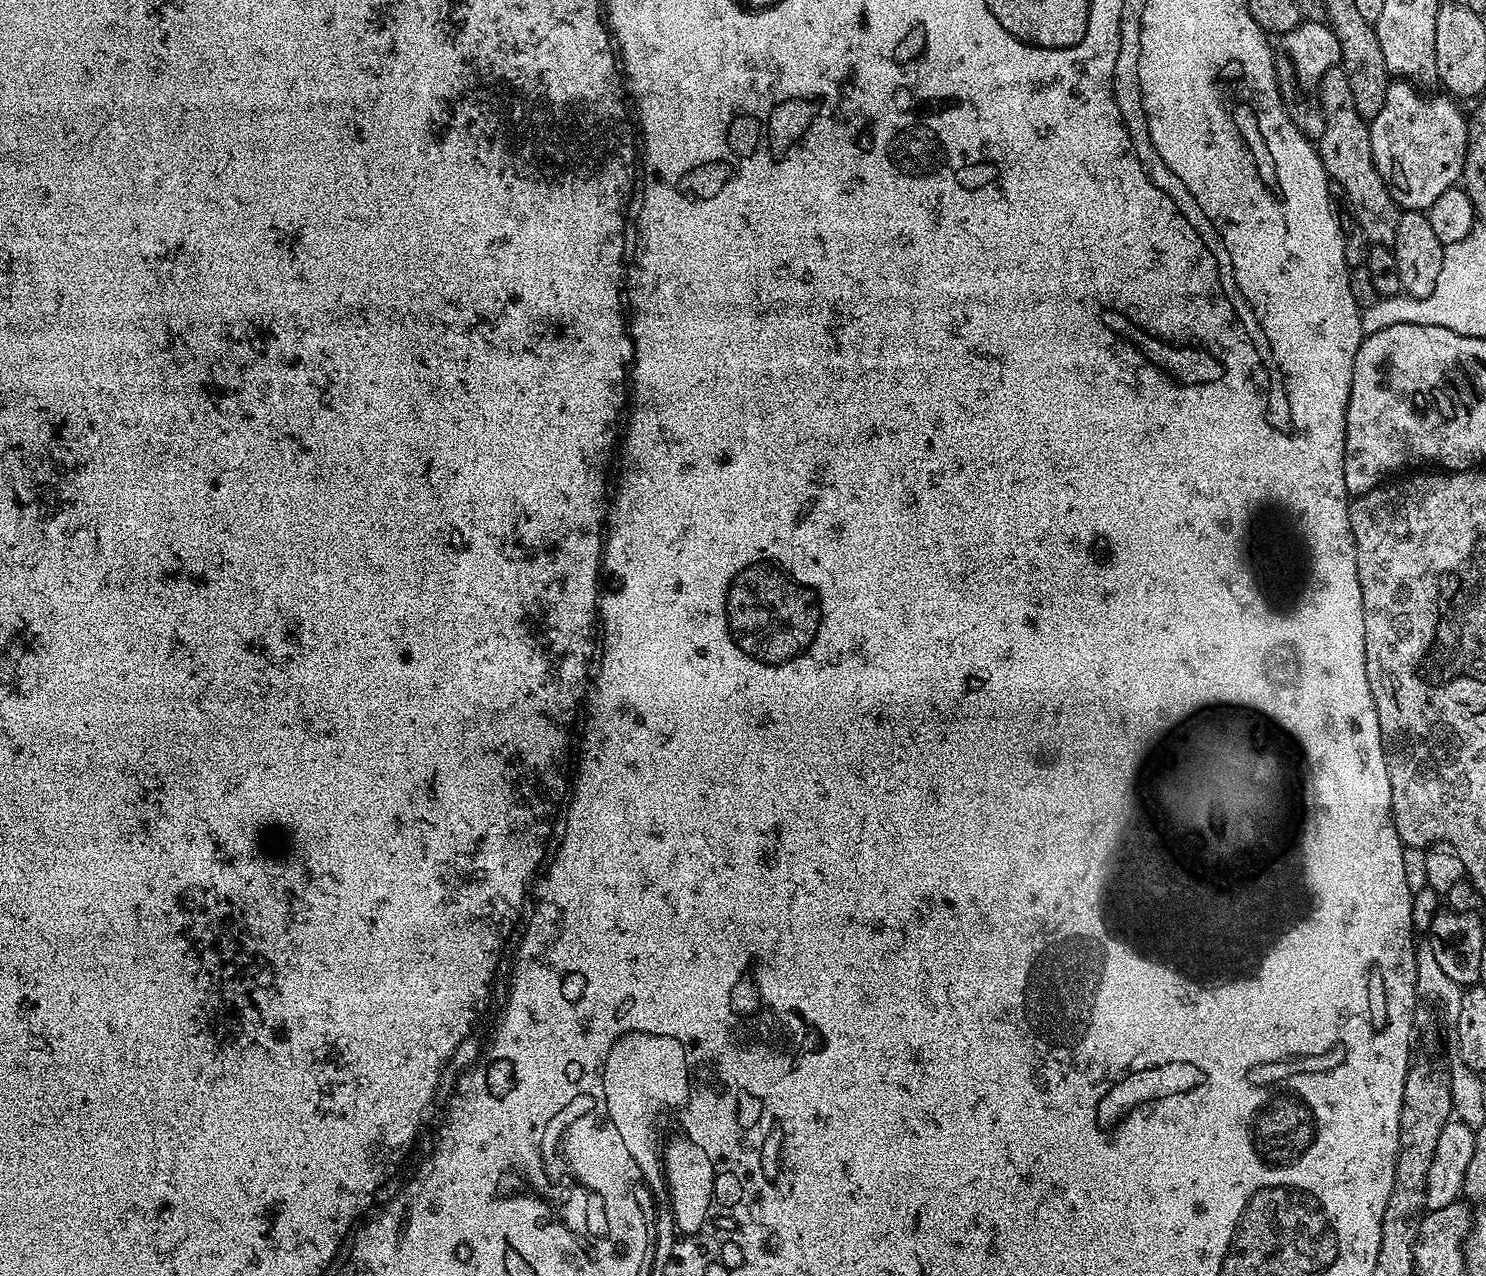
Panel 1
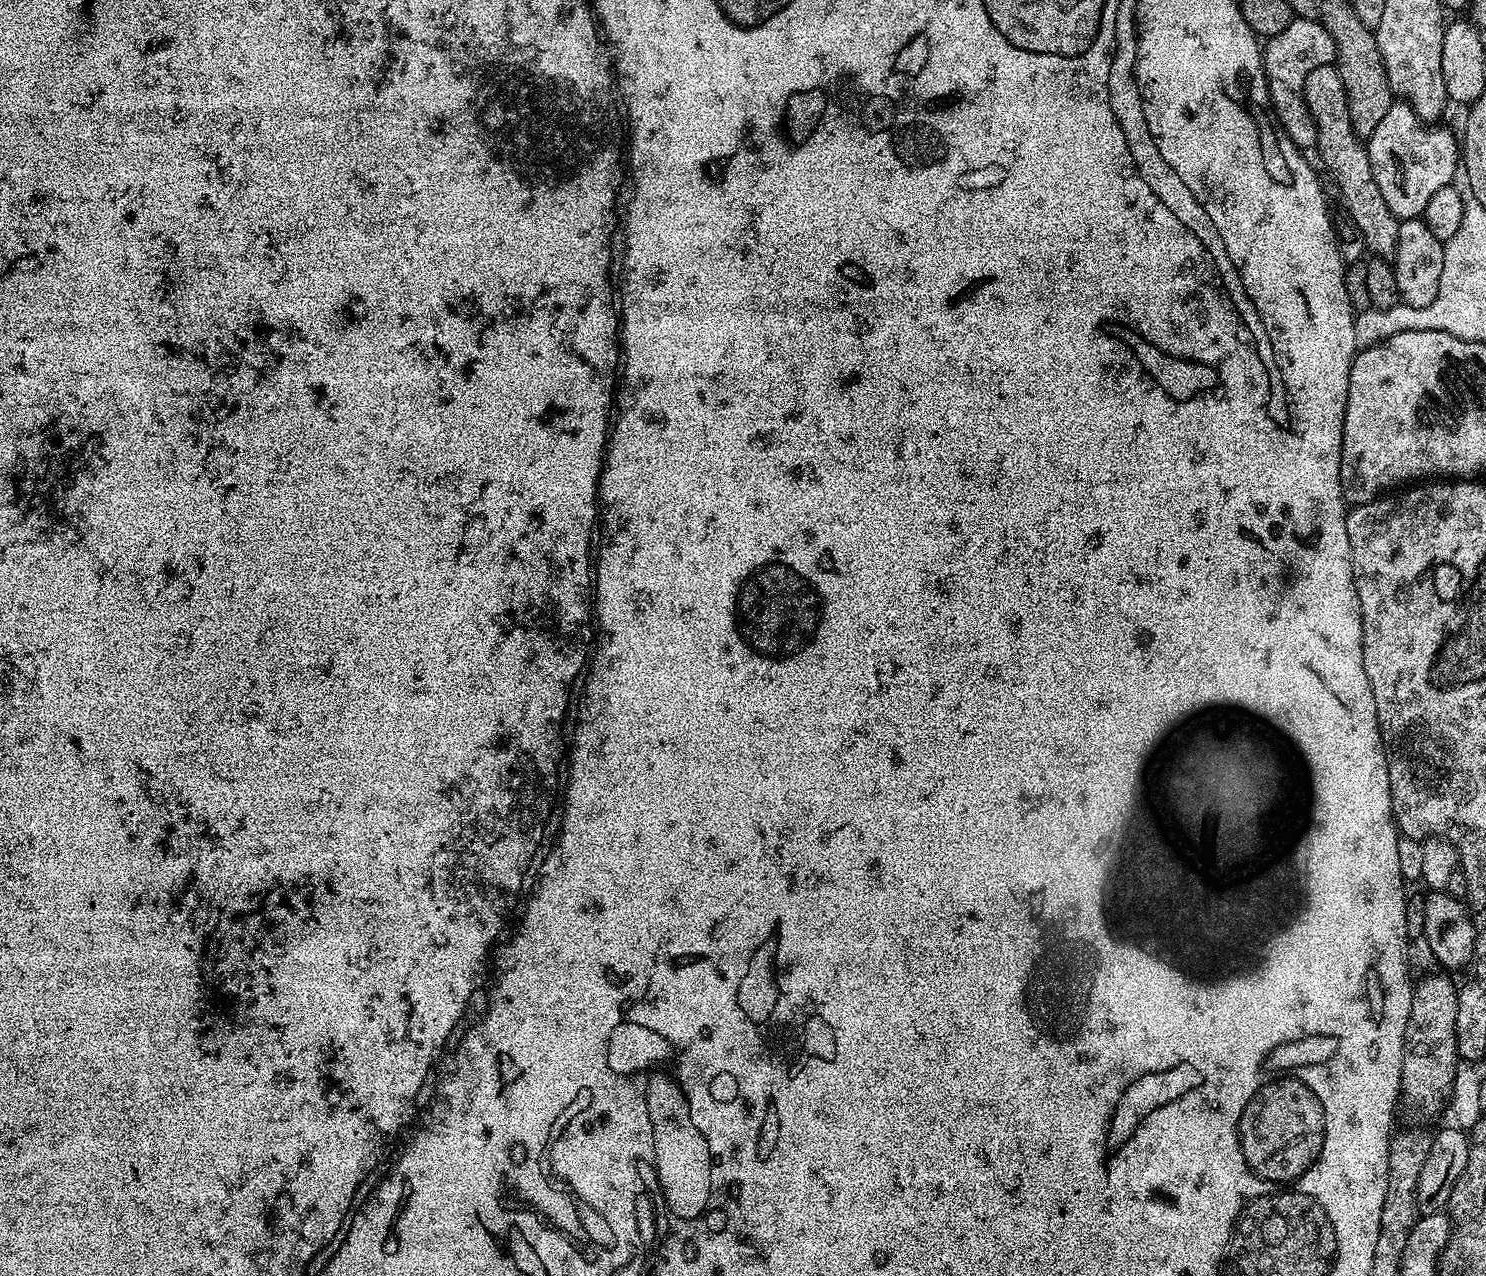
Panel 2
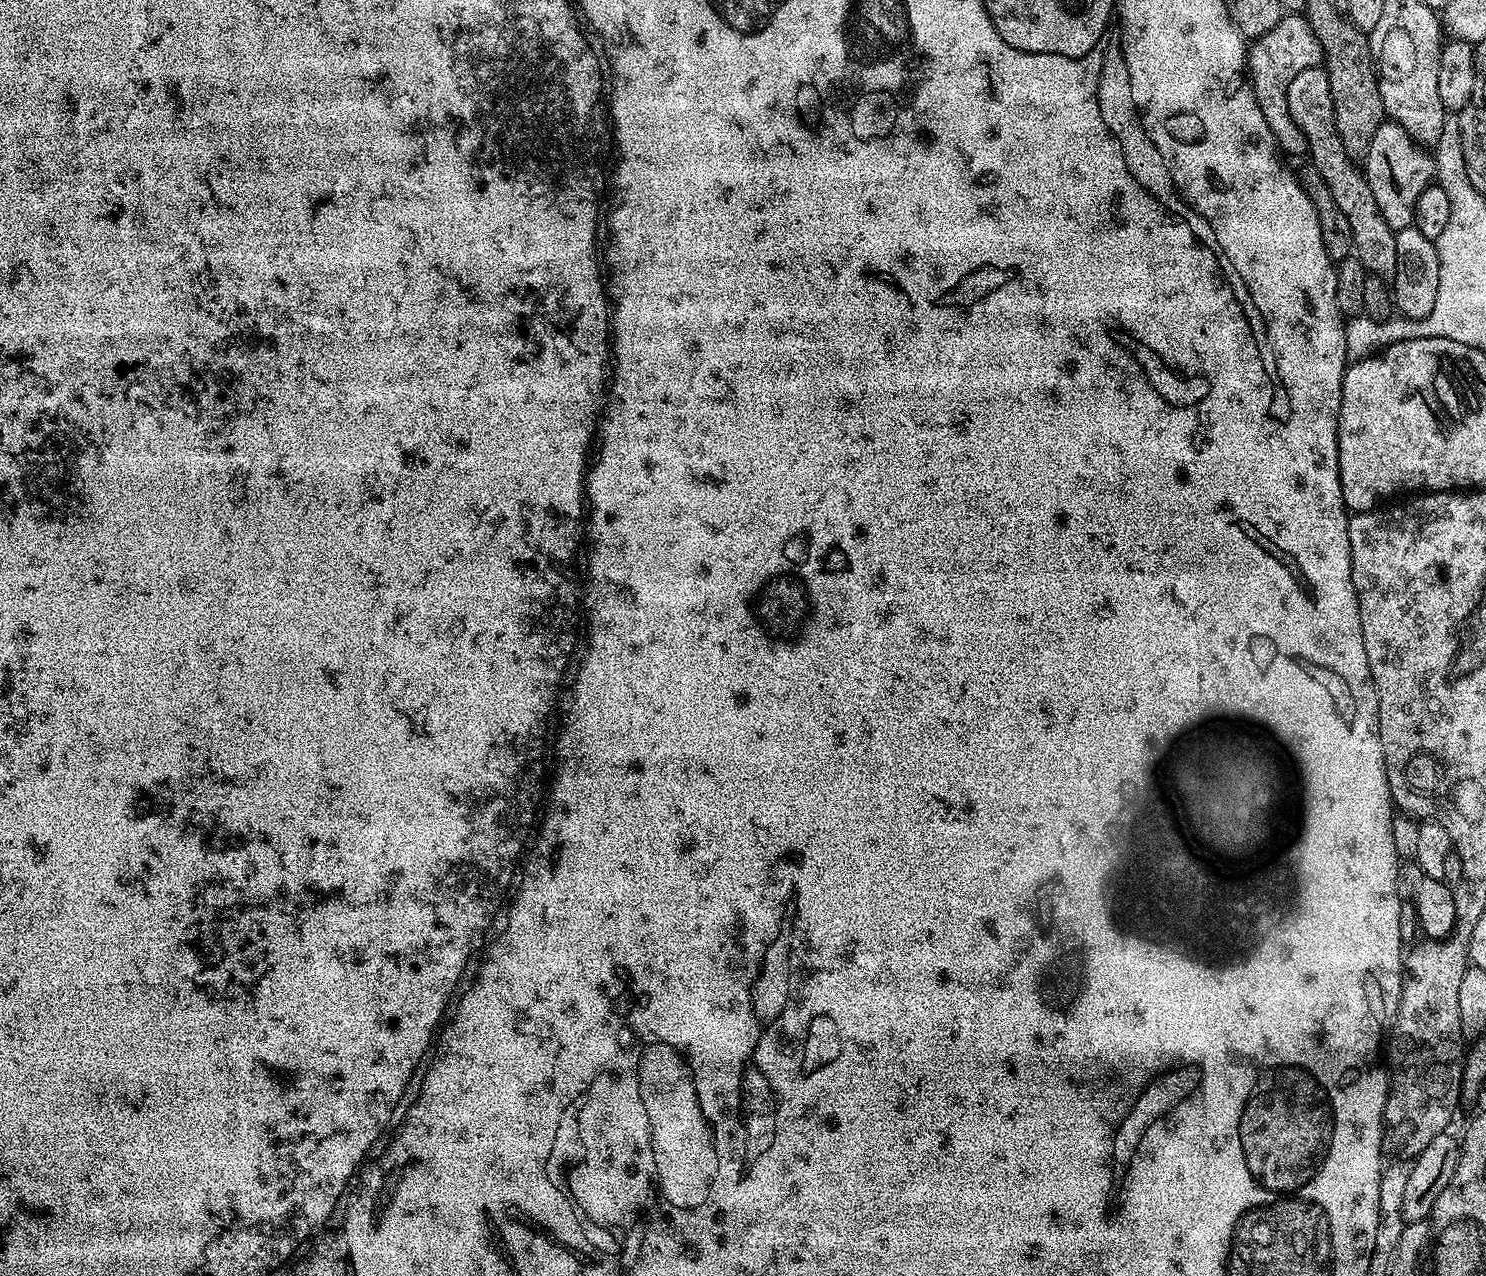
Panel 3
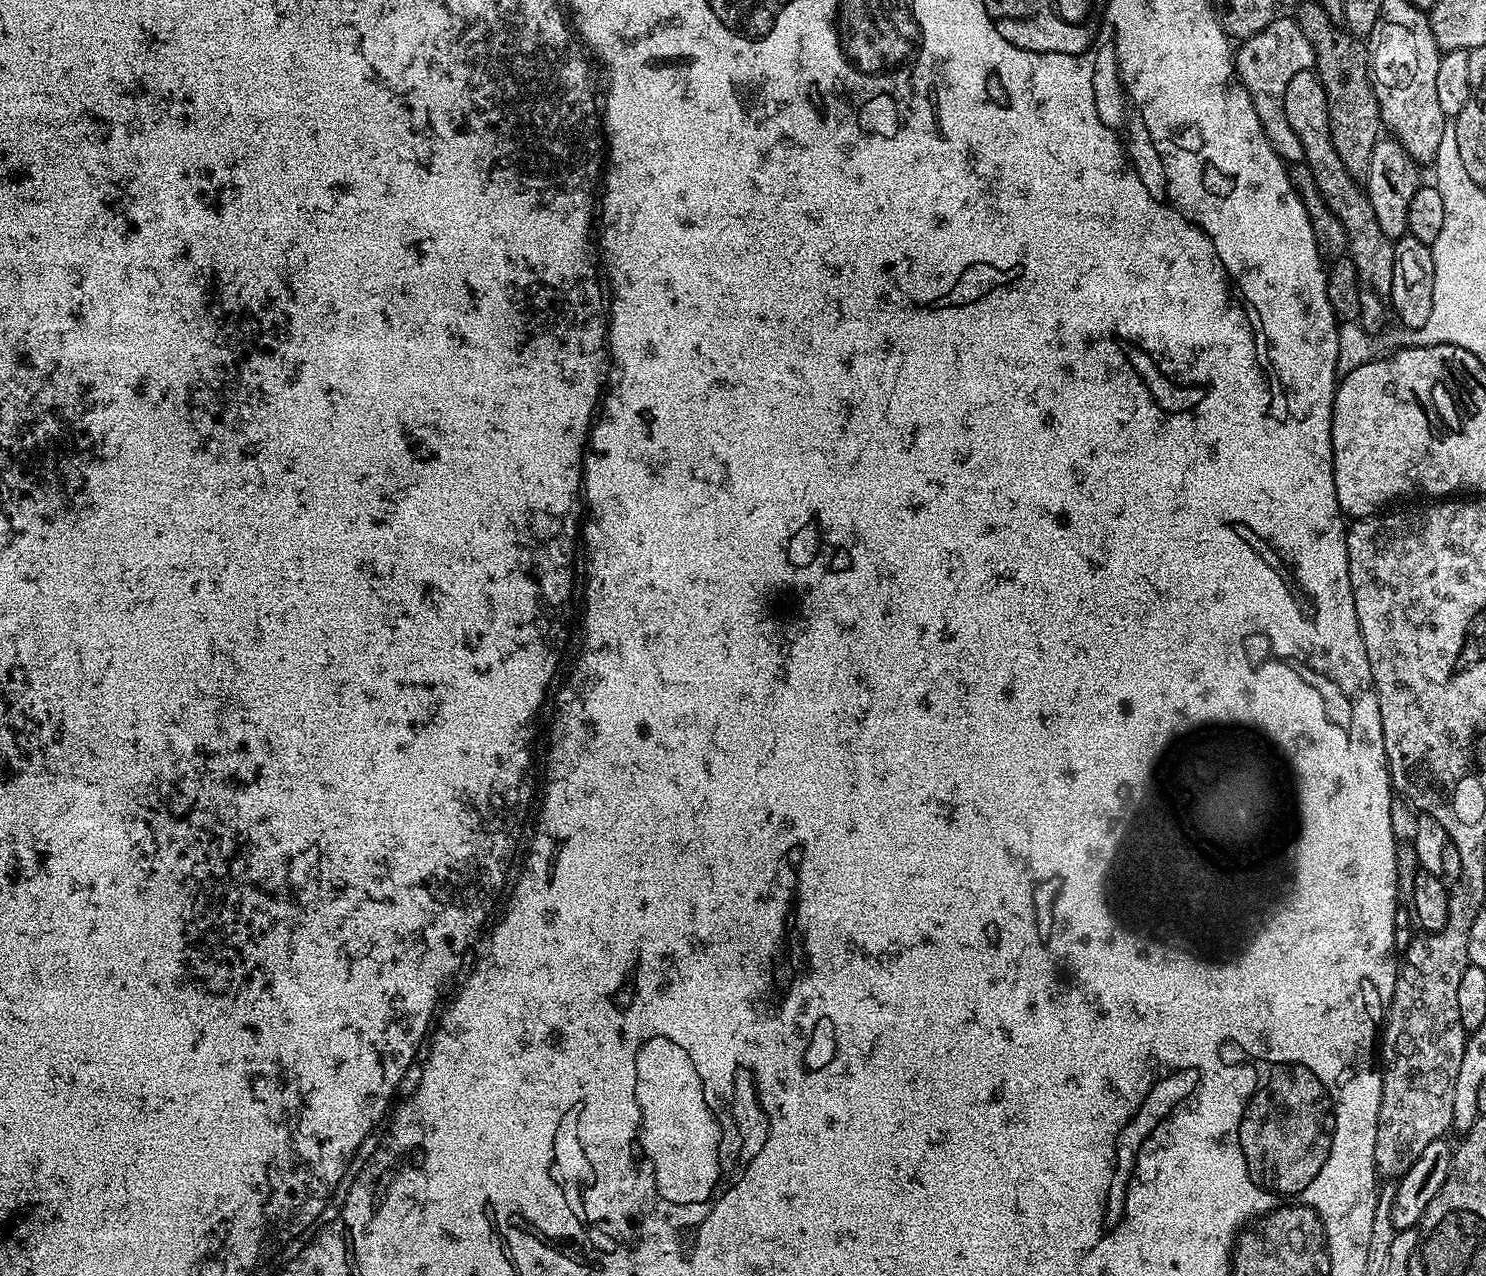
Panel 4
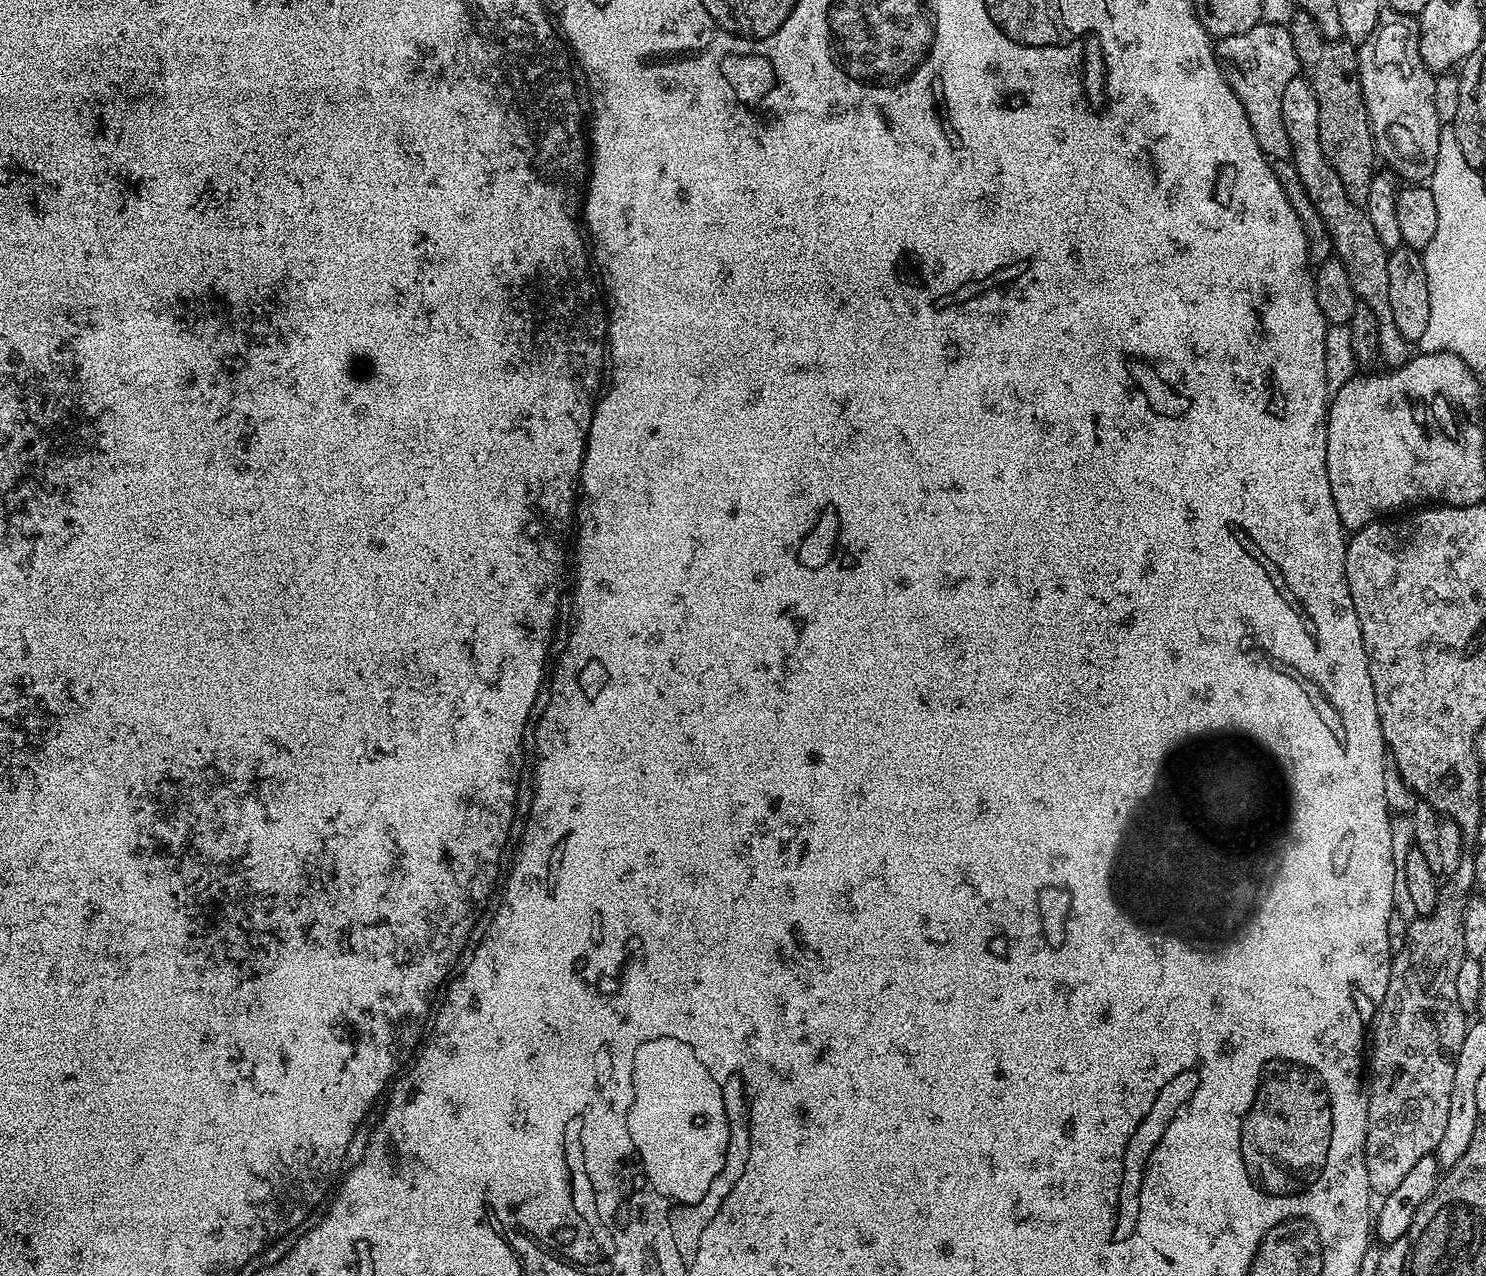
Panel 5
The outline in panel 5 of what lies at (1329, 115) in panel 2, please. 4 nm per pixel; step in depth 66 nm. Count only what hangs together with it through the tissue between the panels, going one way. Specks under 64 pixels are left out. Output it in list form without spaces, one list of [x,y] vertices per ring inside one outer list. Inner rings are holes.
[[[1297,74],[1282,94],[1282,123],[1286,125],[1286,134],[1290,134],[1292,165],[1298,170],[1310,202],[1314,202],[1324,227],[1332,236],[1335,255],[1346,266],[1346,274],[1350,274],[1350,286],[1354,286],[1356,299],[1374,310],[1374,318],[1380,331],[1379,359],[1385,360],[1388,368],[1402,366],[1410,358],[1410,342],[1402,338],[1402,334],[1398,334],[1398,326],[1394,326],[1394,313],[1390,310],[1389,249],[1384,248],[1382,242],[1378,242],[1378,234],[1370,223],[1367,211],[1361,205],[1355,204],[1350,194],[1346,194],[1346,186],[1342,186],[1338,170],[1334,170],[1326,154],[1322,154],[1322,142],[1318,138],[1318,98],[1314,98],[1312,85],[1303,75]]]

